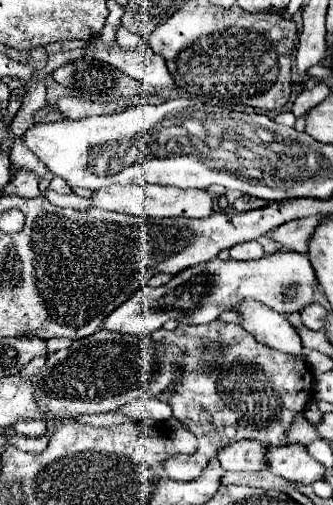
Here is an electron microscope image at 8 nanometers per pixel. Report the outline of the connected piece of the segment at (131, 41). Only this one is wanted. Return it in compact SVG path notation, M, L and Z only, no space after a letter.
M119 25L117 31L115 31L115 39L117 39L117 43L121 47L139 47L143 37L139 37L139 33L131 33L129 29L125 29L123 25Z

